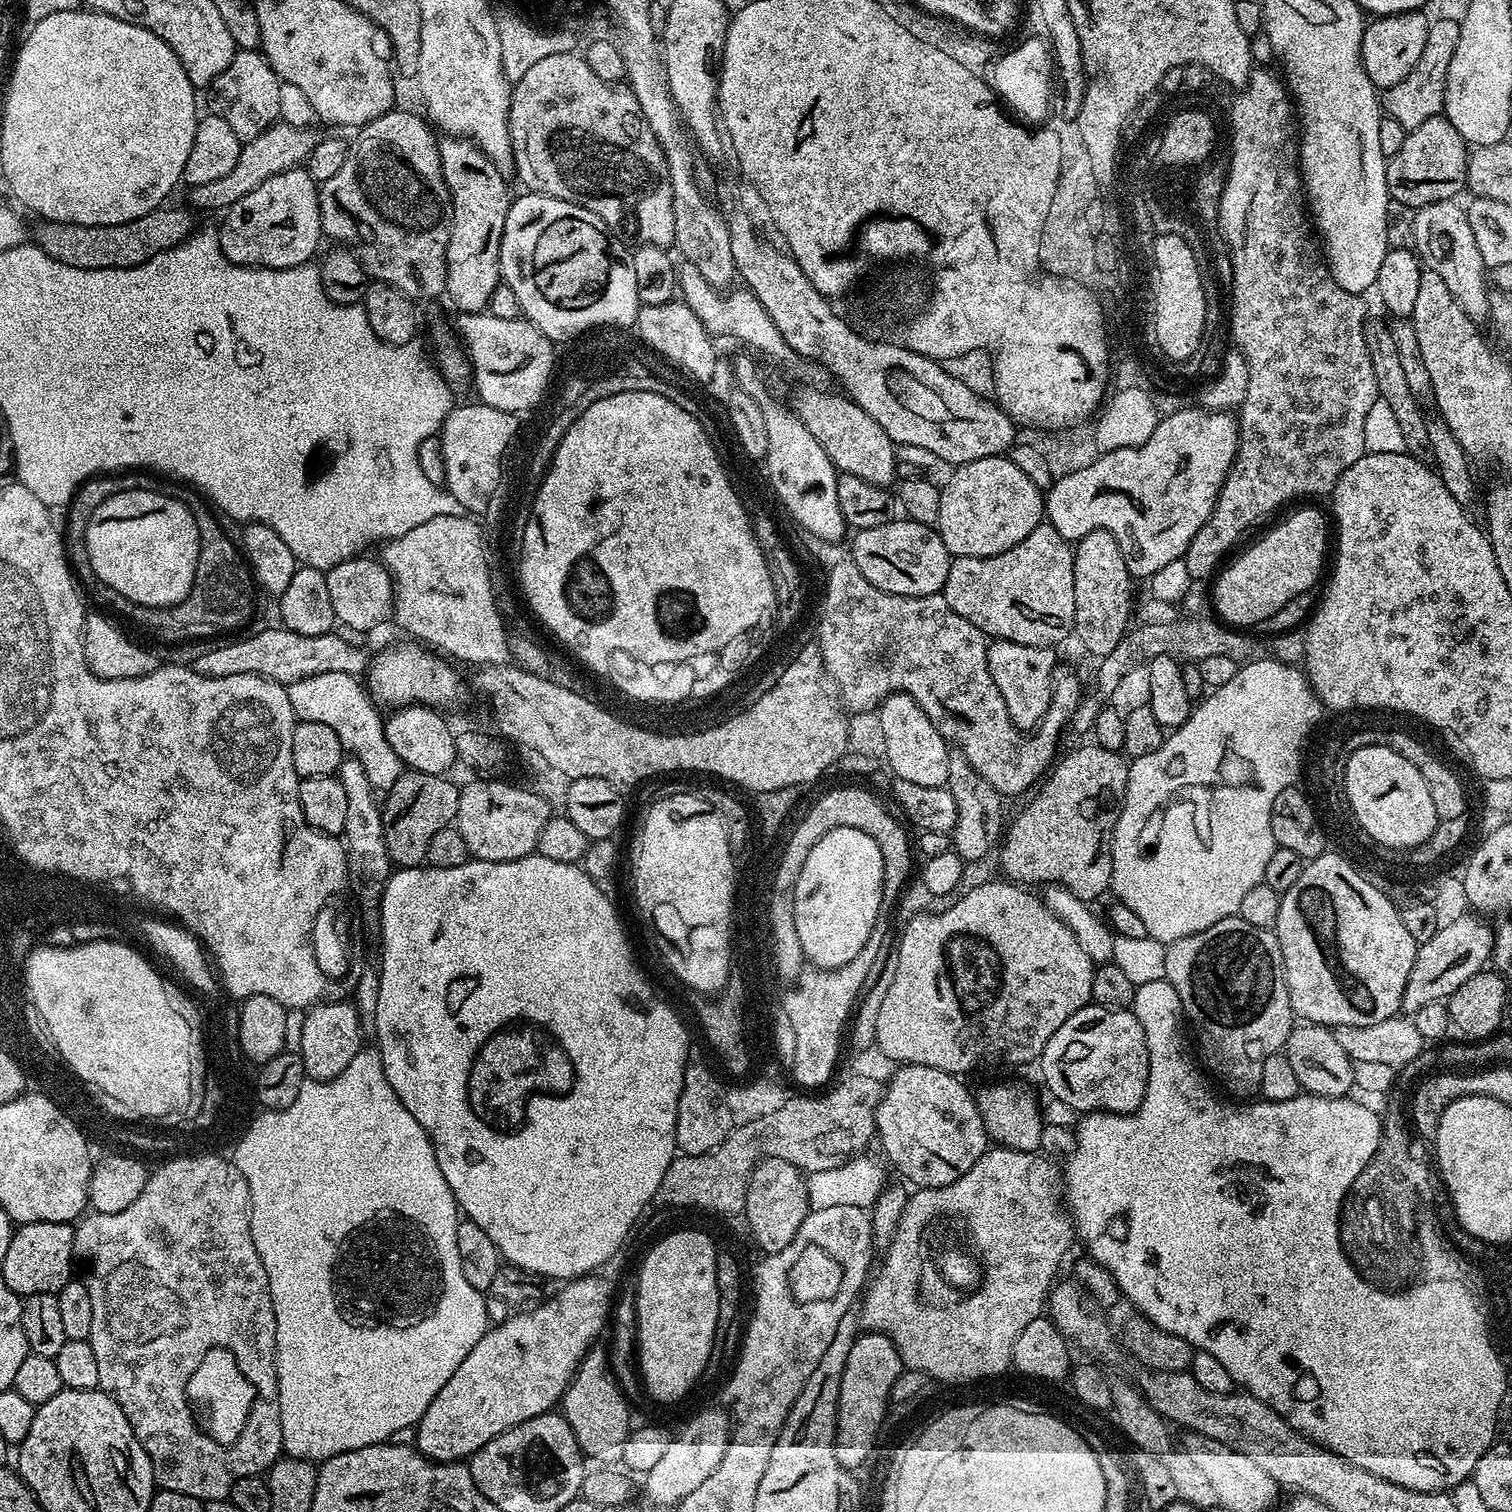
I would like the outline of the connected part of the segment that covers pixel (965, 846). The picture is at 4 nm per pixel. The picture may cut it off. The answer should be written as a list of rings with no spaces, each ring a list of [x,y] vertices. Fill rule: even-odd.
[[[955,750],[948,753],[946,786],[954,796],[954,806],[958,806],[958,818],[950,833],[951,847],[966,862],[981,860],[1001,843],[1002,833],[1006,828],[1005,801],[994,790],[994,786],[990,786],[990,782],[986,782],[986,778],[982,778],[982,774],[978,774],[978,770],[970,766],[970,762],[966,762],[962,753]]]

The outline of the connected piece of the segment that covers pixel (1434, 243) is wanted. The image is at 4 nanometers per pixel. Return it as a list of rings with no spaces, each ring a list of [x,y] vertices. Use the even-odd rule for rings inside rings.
[[[1455,199],[1430,203],[1417,209],[1414,220],[1415,251],[1421,263],[1446,283],[1446,288],[1472,320],[1485,321],[1489,316],[1488,269],[1482,262],[1474,232],[1465,207]]]

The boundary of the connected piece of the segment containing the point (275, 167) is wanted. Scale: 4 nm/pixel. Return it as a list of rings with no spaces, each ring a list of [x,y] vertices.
[[[274,123],[265,132],[258,134],[258,138],[247,141],[241,147],[234,170],[230,170],[230,174],[226,174],[226,178],[218,178],[215,182],[191,185],[187,189],[189,200],[187,203],[193,209],[201,208],[204,212],[218,211],[217,213],[219,213],[221,210],[232,208],[234,202],[244,198],[250,190],[256,190],[262,182],[266,182],[266,178],[274,178],[274,174],[282,174],[286,170],[303,165],[312,153],[312,147],[316,145],[317,133],[307,132],[306,129],[299,128],[296,124],[284,123]]]

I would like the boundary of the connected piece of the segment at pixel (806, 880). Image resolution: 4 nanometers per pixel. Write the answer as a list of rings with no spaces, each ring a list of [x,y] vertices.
[[[842,826],[818,838],[814,850],[806,854],[806,862],[802,862],[802,872],[798,874],[798,886],[794,886],[794,930],[798,932],[798,941],[808,963],[829,969],[850,963],[866,946],[874,926],[881,919],[883,893],[884,859],[882,850],[878,850],[878,842],[870,838],[870,834]]]

